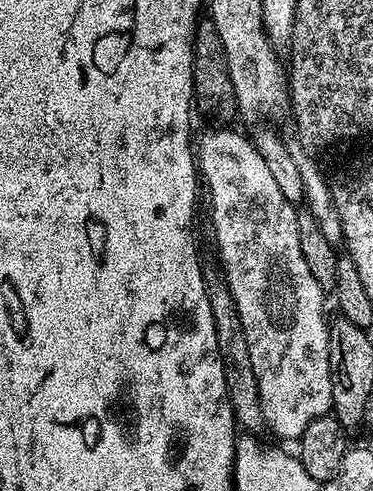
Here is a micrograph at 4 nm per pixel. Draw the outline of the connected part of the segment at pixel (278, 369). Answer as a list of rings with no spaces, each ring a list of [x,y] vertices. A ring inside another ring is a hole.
[[[215,127],[212,133],[207,133],[197,141],[197,173],[207,184],[207,209],[211,212],[211,233],[215,236],[215,253],[219,256],[217,262],[221,270],[221,276],[226,281],[229,291],[233,295],[233,303],[237,307],[237,315],[241,315],[241,327],[245,327],[245,339],[249,343],[249,359],[253,363],[253,375],[257,375],[257,391],[261,395],[261,411],[263,420],[268,430],[272,429],[279,437],[294,442],[299,439],[309,423],[319,416],[325,416],[332,412],[331,400],[333,399],[333,379],[331,378],[331,331],[329,328],[329,317],[323,314],[323,297],[325,290],[313,279],[309,271],[309,263],[305,263],[305,255],[301,255],[301,235],[297,233],[297,219],[299,213],[296,206],[281,195],[277,182],[273,180],[273,174],[268,170],[265,159],[257,151],[255,144],[251,142],[250,136],[234,133],[231,127]]]

